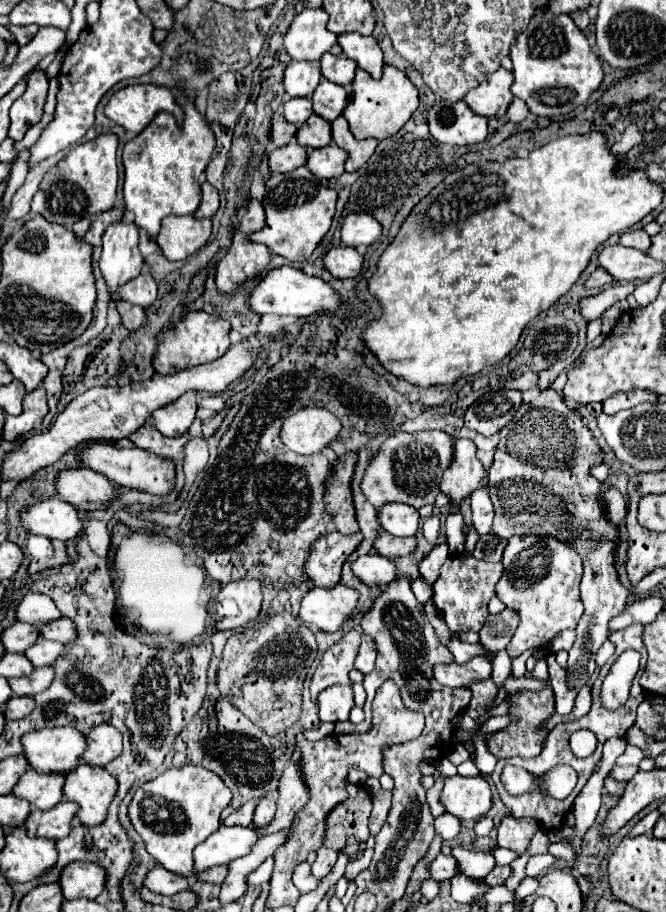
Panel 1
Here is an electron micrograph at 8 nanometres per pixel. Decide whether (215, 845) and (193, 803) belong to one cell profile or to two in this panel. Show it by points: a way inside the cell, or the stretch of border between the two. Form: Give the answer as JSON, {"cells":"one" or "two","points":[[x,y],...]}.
{"cells":"two","points":[[194,875],[194,848],[198,844],[204,842],[206,838],[209,838],[214,832],[217,832],[218,828],[220,828],[222,824]]}

